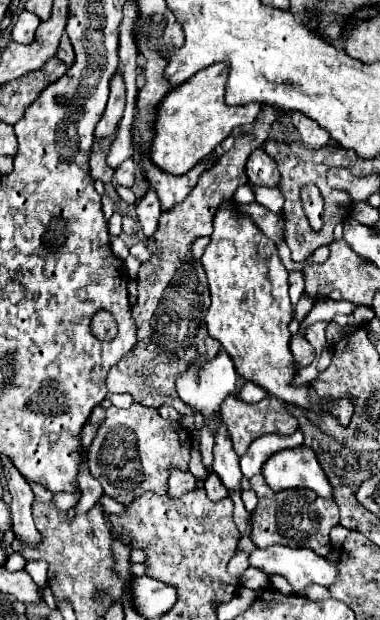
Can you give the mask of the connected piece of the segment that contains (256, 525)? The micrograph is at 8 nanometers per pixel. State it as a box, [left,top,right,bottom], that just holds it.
[251,474,339,556]

